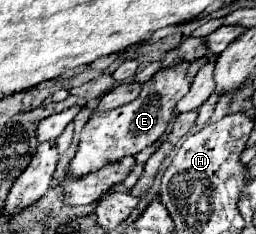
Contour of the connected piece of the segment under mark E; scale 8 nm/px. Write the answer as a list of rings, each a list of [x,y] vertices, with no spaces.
[[[177,64],[163,68],[153,80],[143,84],[143,92],[127,106],[119,106],[107,112],[95,112],[81,130],[79,148],[71,160],[67,172],[73,178],[87,176],[101,170],[105,164],[119,162],[125,156],[135,156],[143,148],[155,144],[167,130],[169,122],[175,118],[175,104],[187,94],[191,82],[187,76],[187,64]]]

